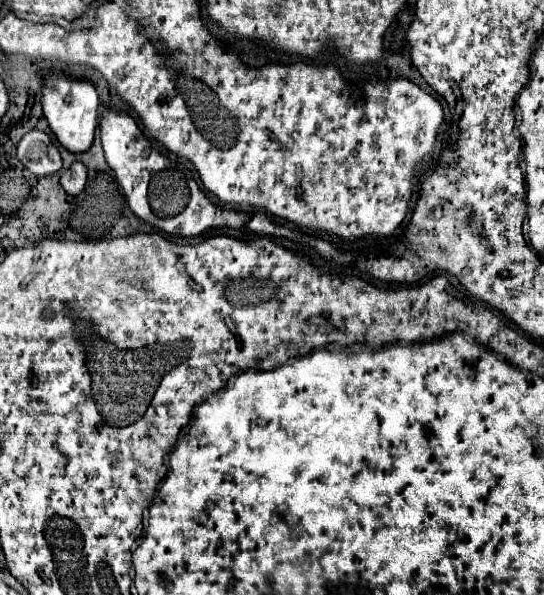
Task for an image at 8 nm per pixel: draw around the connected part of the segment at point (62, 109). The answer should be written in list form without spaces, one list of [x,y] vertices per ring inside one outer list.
[[[49,74],[45,78],[43,114],[49,122],[49,128],[57,136],[59,144],[67,148],[71,154],[81,154],[91,148],[97,128],[97,108],[99,108],[99,98],[93,84],[81,80],[69,80],[63,74]]]

